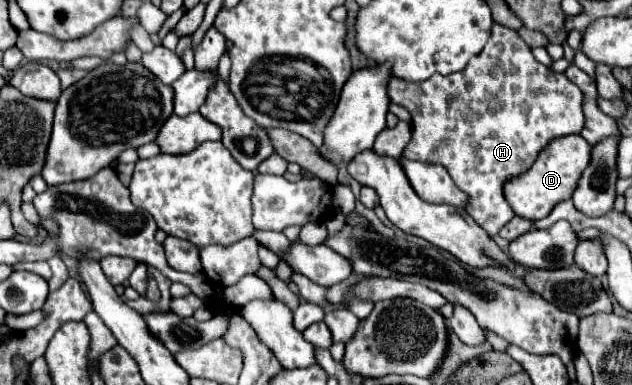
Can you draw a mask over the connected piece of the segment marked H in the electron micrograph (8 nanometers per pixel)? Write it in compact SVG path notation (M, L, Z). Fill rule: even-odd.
M494 24L486 48L472 58L464 70L448 76L434 74L420 84L392 78L388 82L388 98L390 102L404 106L412 116L412 140L408 142L404 156L408 160L442 164L454 184L468 196L468 206L464 206L464 210L490 236L498 234L498 230L514 218L514 212L502 194L502 184L512 176L524 174L552 138L580 134L584 128L582 92L568 82L564 74L552 72L548 66L536 62L526 42L514 30L500 24Z

